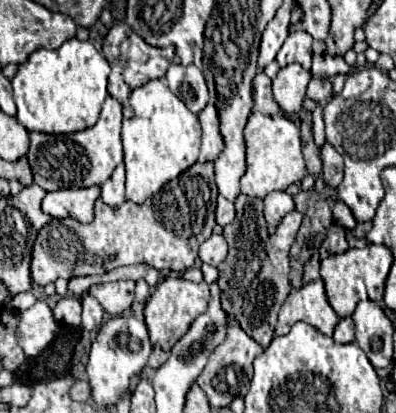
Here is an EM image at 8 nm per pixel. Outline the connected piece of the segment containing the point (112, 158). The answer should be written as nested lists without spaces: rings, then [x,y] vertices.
[[[107,97],[99,115],[99,121],[83,131],[69,135],[47,135],[47,133],[31,133],[31,145],[27,151],[27,159],[33,171],[33,181],[45,191],[57,189],[77,189],[77,187],[93,187],[103,185],[113,169],[123,162],[121,127],[123,121],[122,105]]]

